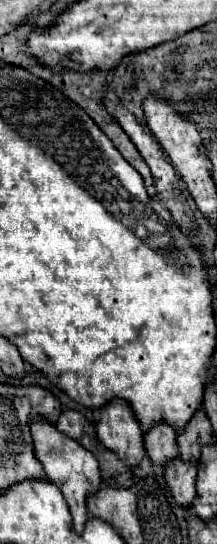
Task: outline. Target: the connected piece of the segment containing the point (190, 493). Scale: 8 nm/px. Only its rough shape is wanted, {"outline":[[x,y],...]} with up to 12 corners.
{"outline":[[174,459],[164,477],[174,501],[190,507],[196,467]]}

